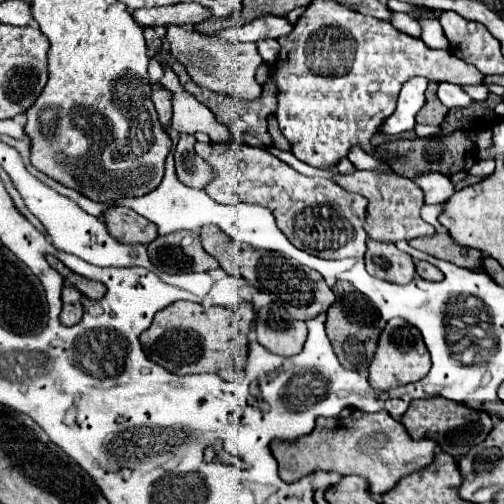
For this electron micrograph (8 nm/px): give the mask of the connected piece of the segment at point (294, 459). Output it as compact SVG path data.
M343 410L335 418L317 418L311 434L295 442L271 442L271 452L279 462L279 478L295 482L317 470L337 472L341 476L363 476L369 484L373 500L379 502L381 494L391 490L403 476L425 468L435 456L437 444L433 440L413 440L401 422L395 422L385 410L367 414L361 410Z

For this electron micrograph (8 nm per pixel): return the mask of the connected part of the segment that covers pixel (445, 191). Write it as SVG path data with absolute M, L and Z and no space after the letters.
M429 172L429 174L421 174L413 180L423 192L425 192L425 202L427 204L439 204L451 198L453 194L453 184L451 178L439 172Z

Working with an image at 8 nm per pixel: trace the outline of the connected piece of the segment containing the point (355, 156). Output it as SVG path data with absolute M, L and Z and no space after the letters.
M353 146L351 150L349 150L349 156L347 156L349 160L351 160L351 164L355 166L355 168L371 168L371 170L375 170L375 172L389 172L389 168L385 166L385 164L381 164L381 162L377 162L377 160L373 160L371 156L367 156L365 152L363 152L363 148L357 148L357 146Z

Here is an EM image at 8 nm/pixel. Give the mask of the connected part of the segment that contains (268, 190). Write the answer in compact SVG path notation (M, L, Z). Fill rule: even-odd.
M231 140L225 144L197 142L195 152L217 172L217 178L205 188L213 200L223 204L261 204L269 208L287 240L313 256L321 256L325 260L339 260L349 256L363 258L367 250L367 234L363 230L367 200L361 194L349 194L331 178L303 176L277 160L271 152L251 148L241 140Z

